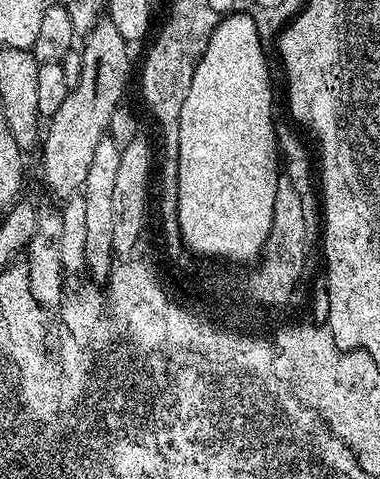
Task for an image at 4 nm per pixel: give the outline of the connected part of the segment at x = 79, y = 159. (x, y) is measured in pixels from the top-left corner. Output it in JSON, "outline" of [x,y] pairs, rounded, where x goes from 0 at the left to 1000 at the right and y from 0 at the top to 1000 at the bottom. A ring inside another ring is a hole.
{"outline":[[[284,38],[258,44],[239,67],[224,69],[226,94],[213,94],[218,142],[211,167],[187,182],[158,230],[126,244],[116,267],[111,309],[111,367],[155,413],[192,409],[232,372],[242,319],[282,282],[295,234],[324,215],[332,173],[342,167],[342,109],[337,86],[316,79],[316,63]]]}

